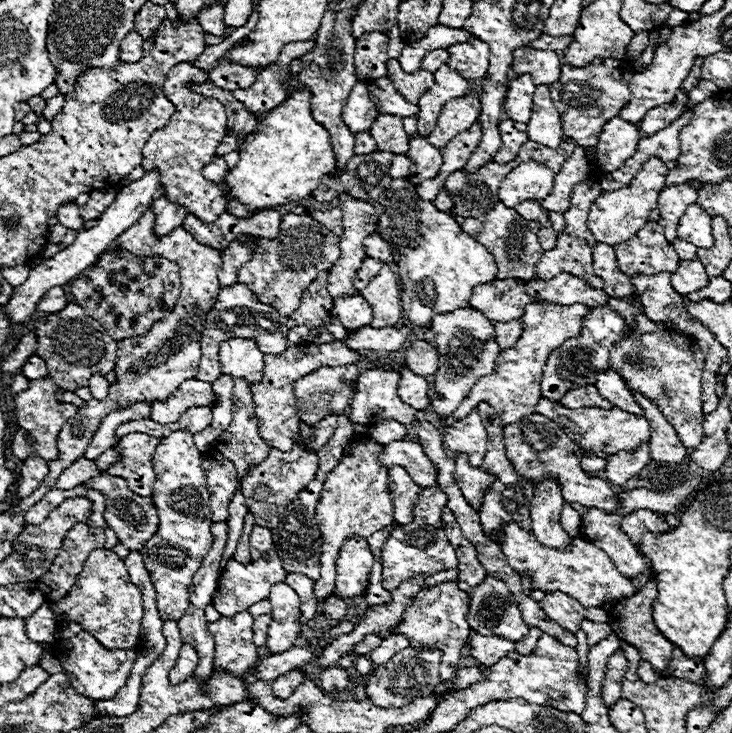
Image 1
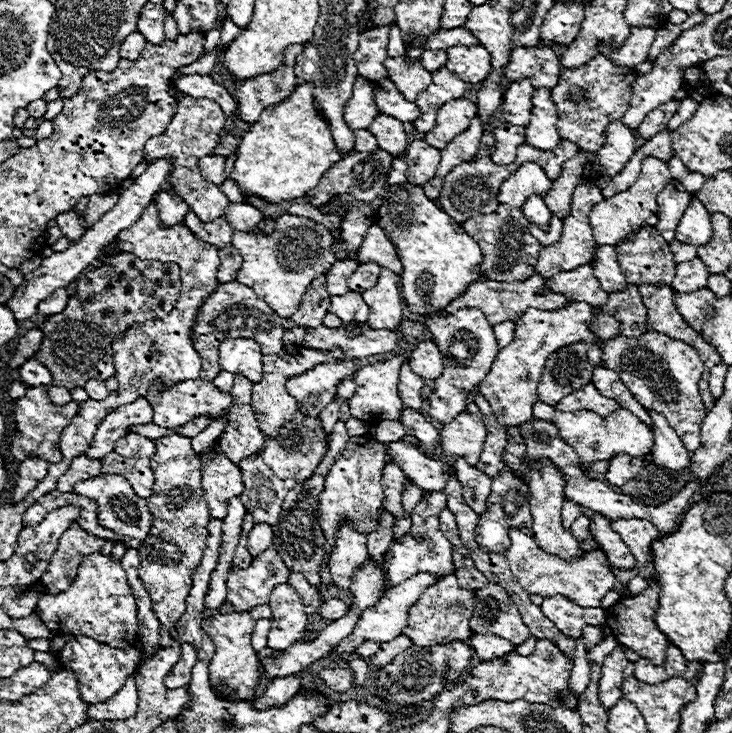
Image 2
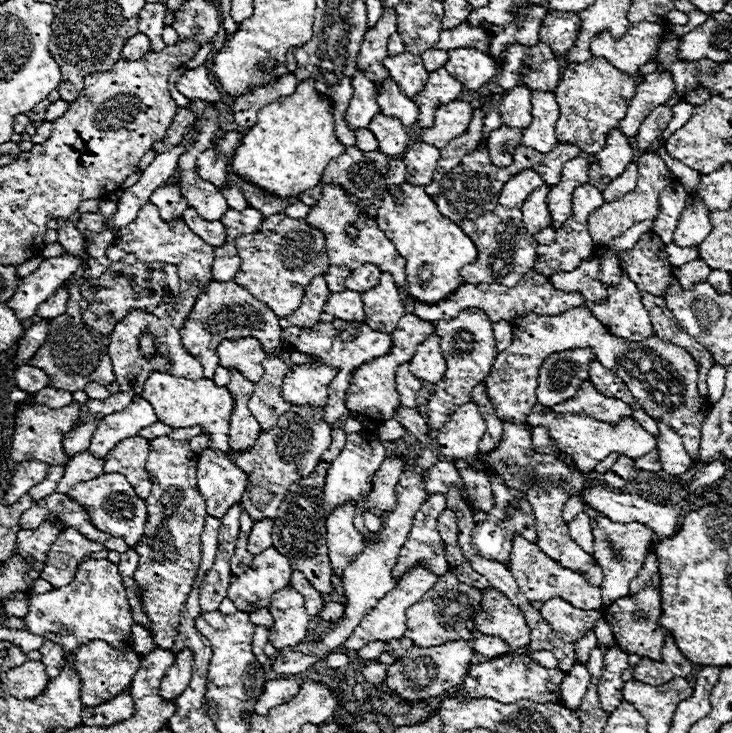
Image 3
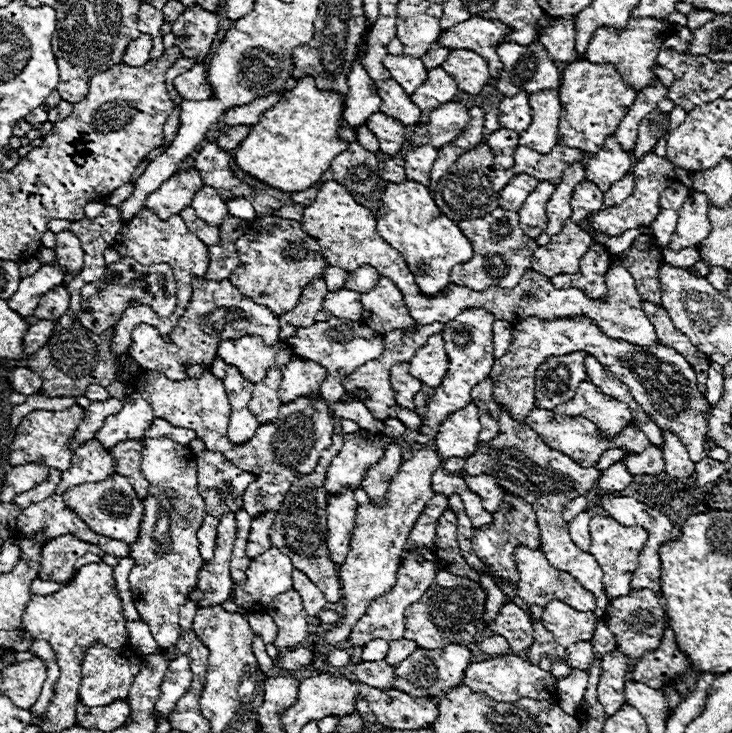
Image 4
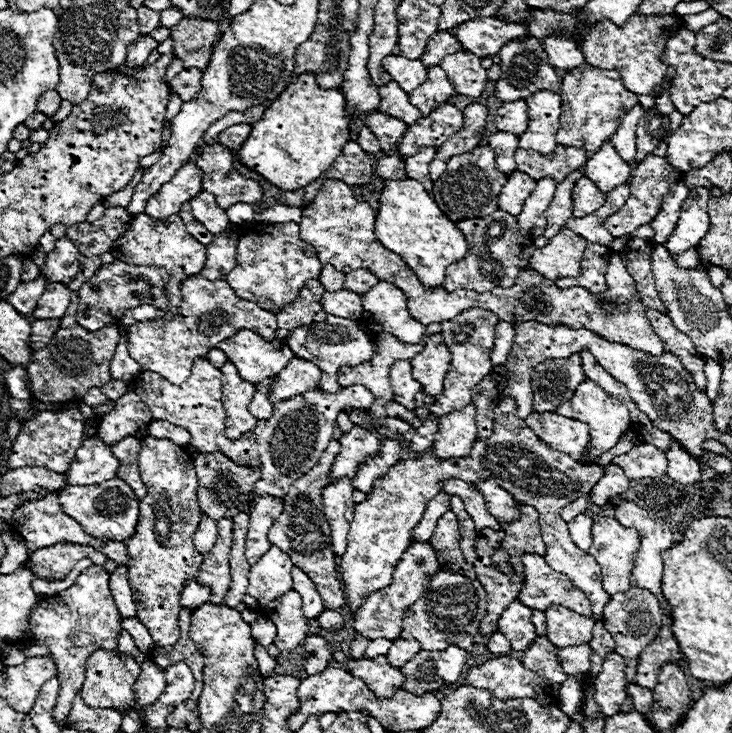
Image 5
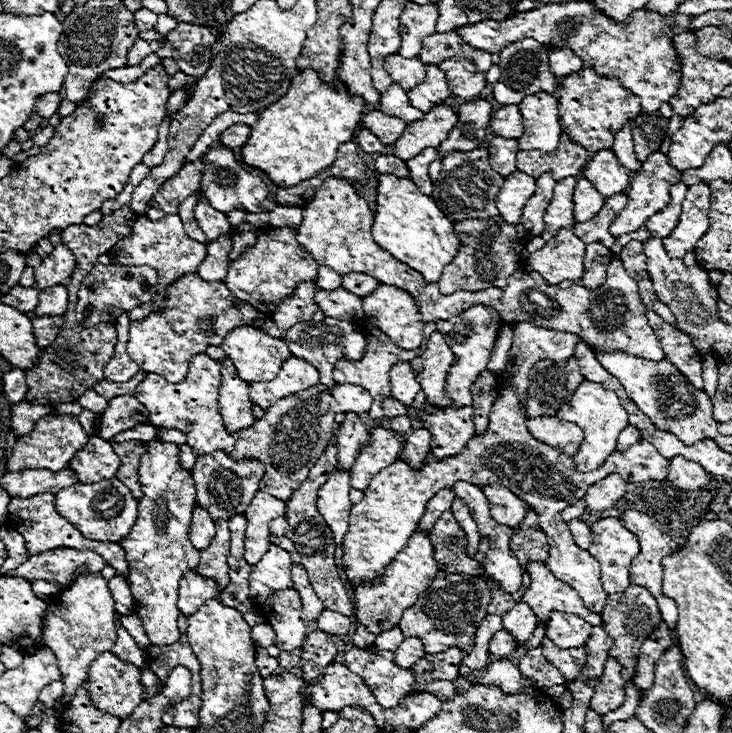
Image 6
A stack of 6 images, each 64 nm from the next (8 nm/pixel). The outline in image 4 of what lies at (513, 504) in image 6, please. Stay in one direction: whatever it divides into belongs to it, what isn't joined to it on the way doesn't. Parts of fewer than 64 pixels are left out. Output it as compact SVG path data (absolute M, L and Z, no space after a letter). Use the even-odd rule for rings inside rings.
M480 474L480 476L462 476L466 480L466 486L480 496L482 506L492 514L498 510L500 502L502 502L502 490L500 486L494 482L492 476L488 474Z

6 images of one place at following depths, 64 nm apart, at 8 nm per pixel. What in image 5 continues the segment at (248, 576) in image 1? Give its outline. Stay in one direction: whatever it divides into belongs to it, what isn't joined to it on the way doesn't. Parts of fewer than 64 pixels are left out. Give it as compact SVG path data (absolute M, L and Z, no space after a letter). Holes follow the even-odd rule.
M270 546L270 550L250 568L250 584L242 602L250 610L258 612L276 596L288 592L292 588L292 566L294 564L290 562L290 556L286 552Z

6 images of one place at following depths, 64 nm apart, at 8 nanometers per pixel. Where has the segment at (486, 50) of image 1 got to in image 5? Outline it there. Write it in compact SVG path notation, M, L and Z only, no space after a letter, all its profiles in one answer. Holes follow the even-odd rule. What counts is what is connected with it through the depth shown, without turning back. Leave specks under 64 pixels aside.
M456 52L442 60L440 68L450 76L458 94L478 98L488 82L486 68L482 68L482 60L472 52Z

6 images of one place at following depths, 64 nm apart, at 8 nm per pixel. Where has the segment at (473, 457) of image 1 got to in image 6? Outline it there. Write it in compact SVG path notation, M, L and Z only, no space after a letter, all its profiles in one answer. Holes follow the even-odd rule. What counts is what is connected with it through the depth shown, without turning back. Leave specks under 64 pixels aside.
M472 406L446 408L422 416L422 426L430 428L432 432L430 452L440 460L462 454L462 450L468 446L468 440L476 434L472 416Z

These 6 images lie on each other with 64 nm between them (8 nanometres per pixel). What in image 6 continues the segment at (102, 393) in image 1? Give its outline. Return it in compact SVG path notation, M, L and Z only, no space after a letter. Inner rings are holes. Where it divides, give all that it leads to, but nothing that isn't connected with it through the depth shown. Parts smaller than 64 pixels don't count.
M90 388L90 392L84 392L84 396L78 398L78 404L80 404L82 408L92 410L94 414L102 414L104 408L108 406L108 400L106 400L104 396L100 396L96 390Z

